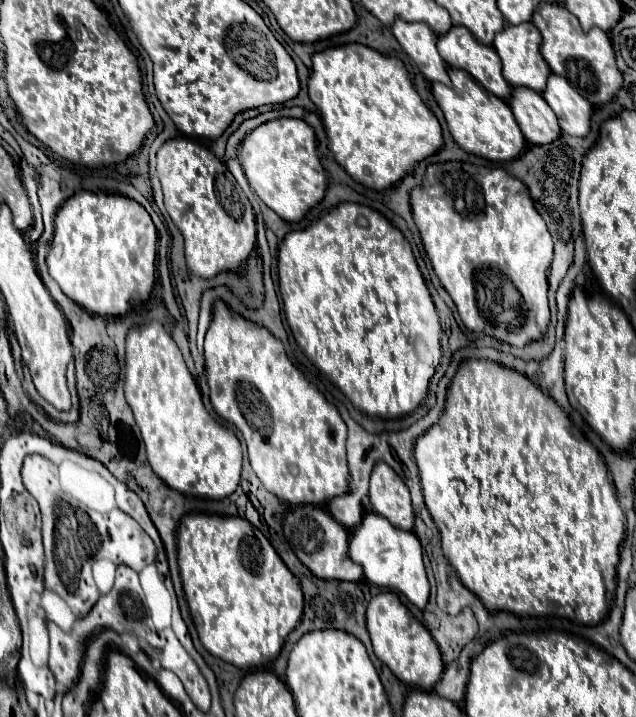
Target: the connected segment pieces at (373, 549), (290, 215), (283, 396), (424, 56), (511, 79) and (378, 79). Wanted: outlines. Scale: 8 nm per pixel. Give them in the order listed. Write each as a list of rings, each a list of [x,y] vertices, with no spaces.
[[[368,513],[364,515],[360,527],[356,527],[356,531],[350,533],[348,553],[354,563],[362,565],[364,577],[370,583],[378,587],[390,587],[394,591],[400,591],[416,607],[420,609],[426,607],[428,595],[430,595],[430,583],[428,583],[424,561],[422,561],[422,545],[412,531],[396,529],[382,515]]]
[[[272,119],[250,131],[238,145],[238,159],[250,187],[284,221],[300,221],[326,193],[326,173],[316,157],[314,129],[302,119]]]
[[[216,301],[204,341],[204,357],[210,403],[222,419],[236,425],[244,435],[250,465],[268,491],[292,505],[322,505],[348,491],[346,423],[338,409],[292,365],[280,339],[276,339],[264,325],[252,323],[240,313],[234,313],[224,301]]]
[[[396,17],[392,33],[428,81],[448,83],[448,65],[438,55],[436,33],[432,33],[426,23],[408,23]]]
[[[520,23],[520,25],[508,25],[504,27],[496,39],[494,39],[494,49],[502,59],[502,75],[512,87],[532,87],[534,91],[542,93],[546,87],[546,79],[550,75],[550,67],[540,55],[540,43],[542,35],[534,27],[534,23]]]
[[[360,43],[314,53],[308,93],[324,121],[328,149],[334,153],[336,161],[354,181],[370,189],[388,189],[390,185],[398,183],[406,173],[410,173],[418,161],[430,157],[442,147],[442,131],[438,119],[424,105],[424,101],[412,87],[408,71],[396,57],[386,57]]]

